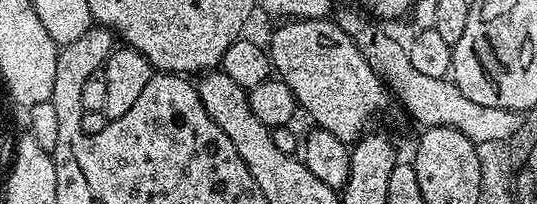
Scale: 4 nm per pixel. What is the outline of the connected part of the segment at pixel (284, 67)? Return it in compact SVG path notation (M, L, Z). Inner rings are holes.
M306 18L304 20L285 20L272 33L272 45L270 44L270 56L275 76L284 81L296 96L297 106L304 109L312 116L312 125L317 129L330 131L330 135L338 135L338 139L349 143L355 143L364 136L368 125L375 113L380 113L388 105L390 90L380 76L366 63L362 51L342 31L342 27L336 25L335 20L322 18Z

